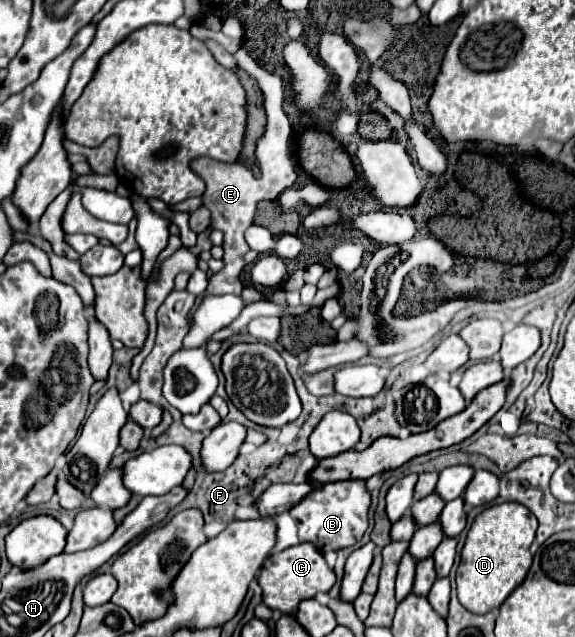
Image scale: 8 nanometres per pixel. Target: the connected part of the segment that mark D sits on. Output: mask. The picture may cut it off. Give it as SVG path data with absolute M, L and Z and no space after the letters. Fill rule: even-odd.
M500 503L476 515L456 573L458 599L468 611L482 615L500 607L500 603L524 581L532 565L530 545L534 541L536 527L538 521L530 515L528 507L522 507L520 503Z

